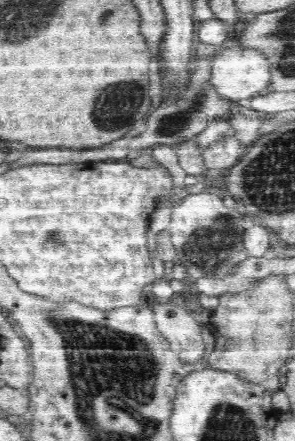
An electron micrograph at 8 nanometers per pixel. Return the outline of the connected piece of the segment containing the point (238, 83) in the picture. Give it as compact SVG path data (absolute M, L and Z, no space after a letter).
M240 46L224 49L224 51L218 49L212 63L214 65L212 65L212 79L210 79L210 83L216 89L216 93L224 100L238 102L240 99L255 97L264 93L262 89L267 87L270 80L272 80L268 60L255 50L244 49Z

